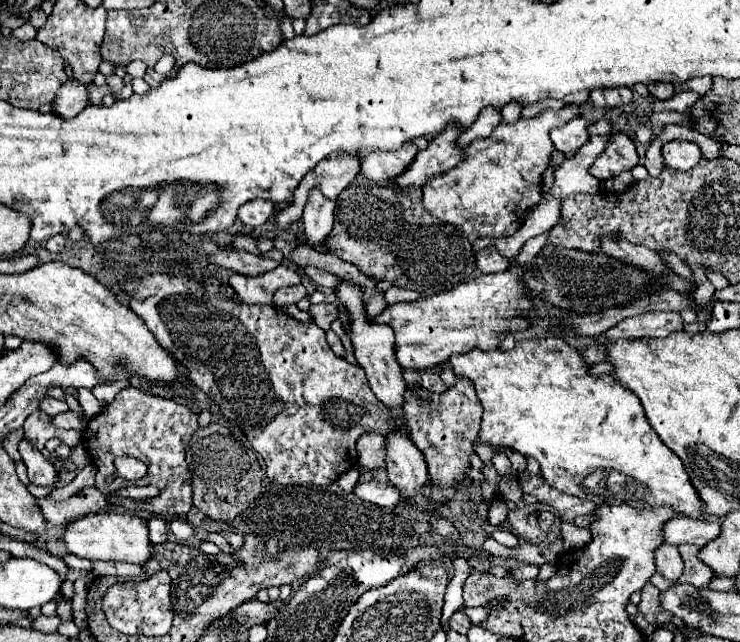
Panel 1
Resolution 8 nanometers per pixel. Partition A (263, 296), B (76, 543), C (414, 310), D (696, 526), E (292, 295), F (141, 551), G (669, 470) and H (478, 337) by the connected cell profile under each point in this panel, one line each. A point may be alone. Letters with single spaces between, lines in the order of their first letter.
A
B F
C H
D
E
G

